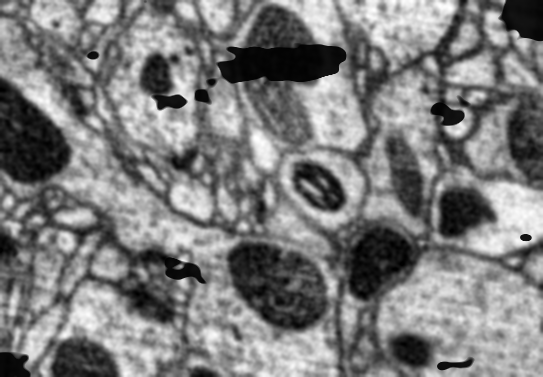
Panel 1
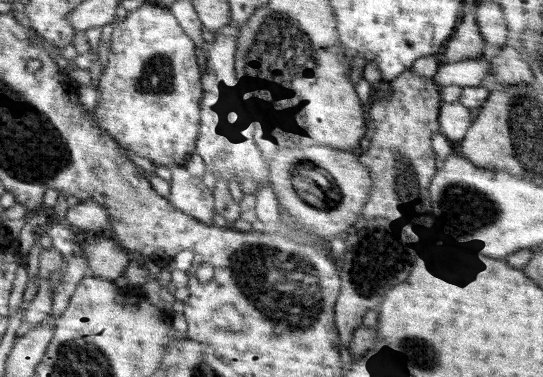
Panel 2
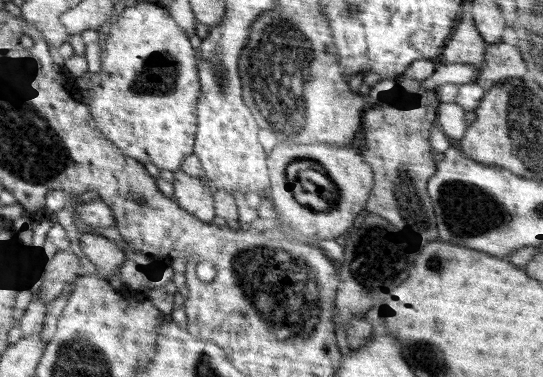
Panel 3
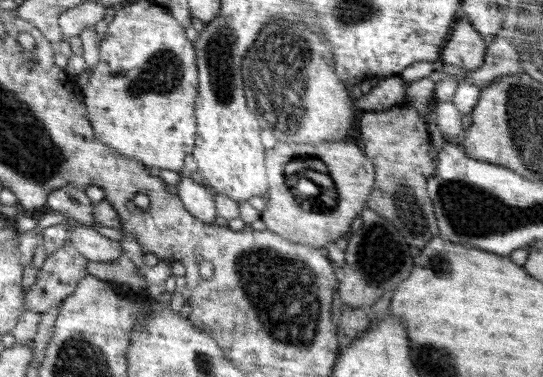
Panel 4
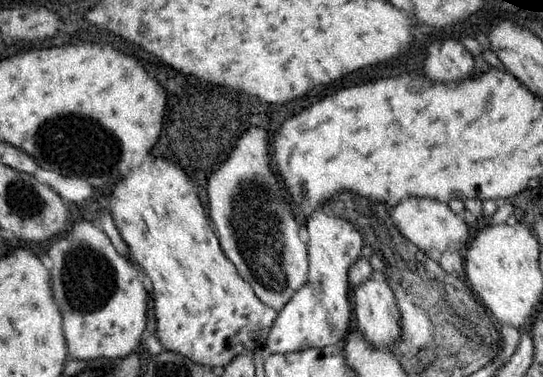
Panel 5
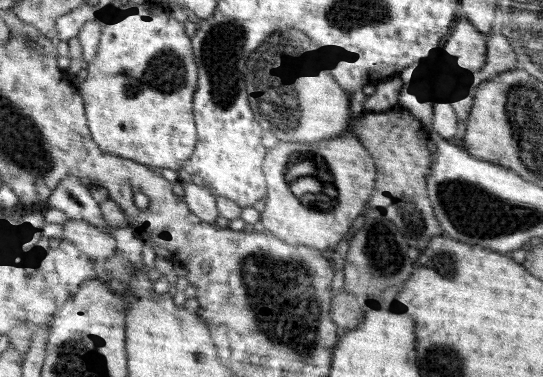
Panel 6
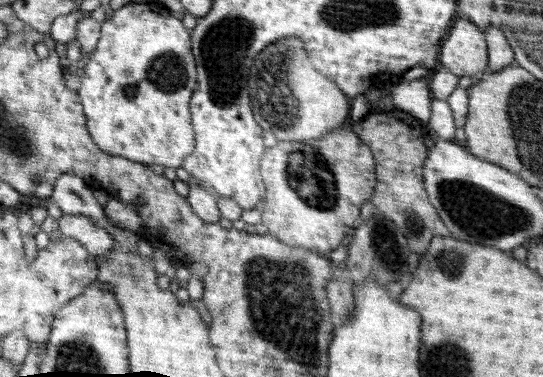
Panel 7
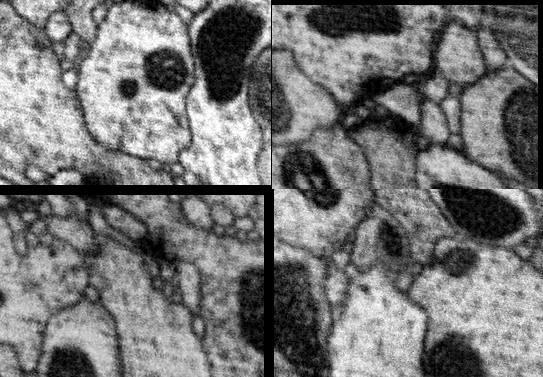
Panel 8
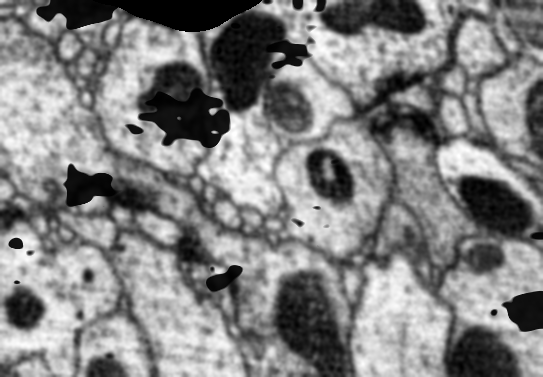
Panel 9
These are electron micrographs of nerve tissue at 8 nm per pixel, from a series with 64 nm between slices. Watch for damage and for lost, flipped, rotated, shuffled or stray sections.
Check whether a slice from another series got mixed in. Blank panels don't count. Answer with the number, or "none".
5

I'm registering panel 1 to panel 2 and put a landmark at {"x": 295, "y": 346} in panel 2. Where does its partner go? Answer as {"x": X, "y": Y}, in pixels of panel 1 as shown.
{"x": 295, "y": 346}

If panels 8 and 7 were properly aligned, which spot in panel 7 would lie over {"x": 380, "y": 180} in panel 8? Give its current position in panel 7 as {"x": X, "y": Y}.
{"x": 386, "y": 175}

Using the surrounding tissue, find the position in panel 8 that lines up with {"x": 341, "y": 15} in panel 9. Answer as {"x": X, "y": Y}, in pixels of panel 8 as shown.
{"x": 323, "y": 17}

